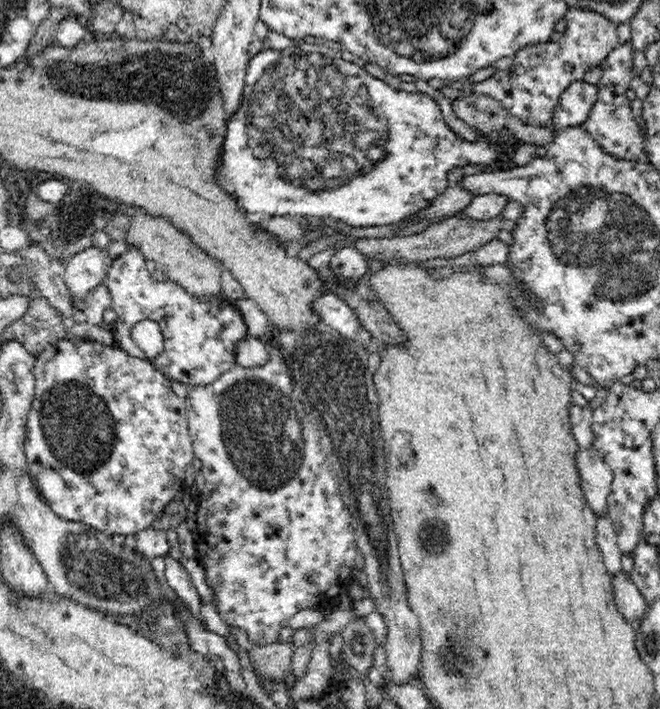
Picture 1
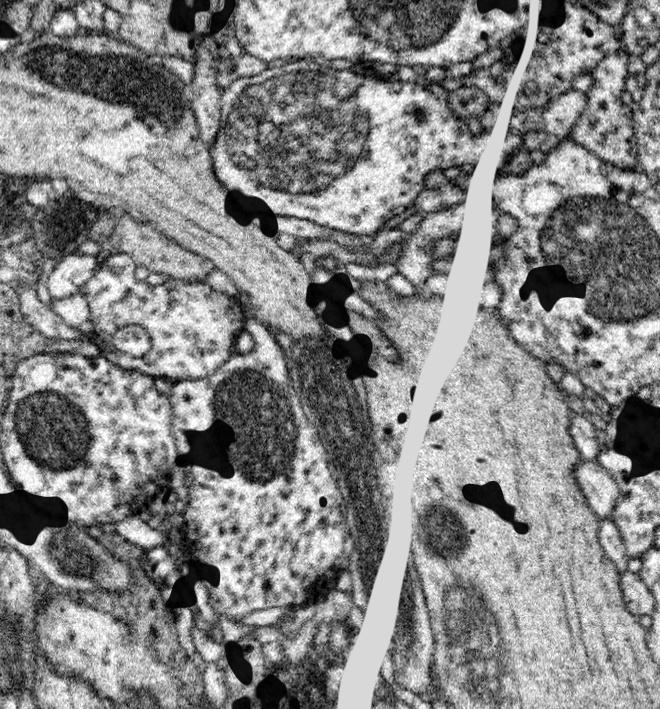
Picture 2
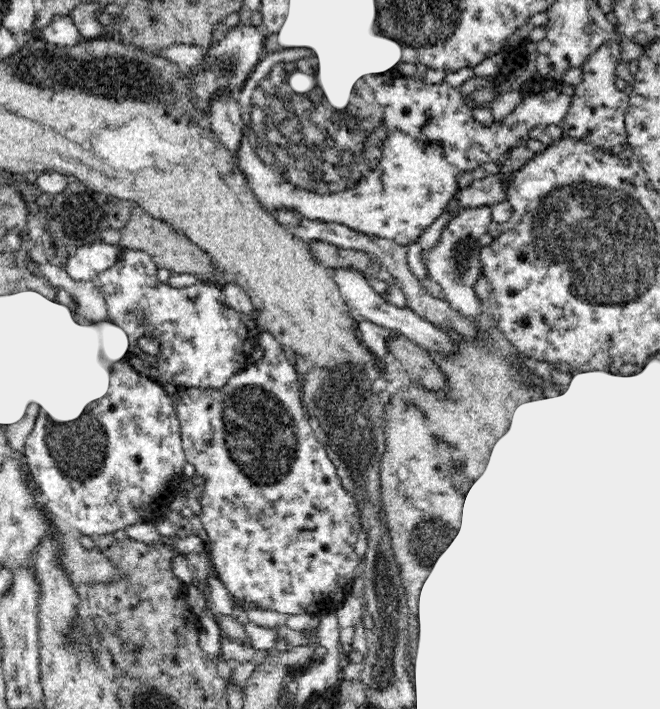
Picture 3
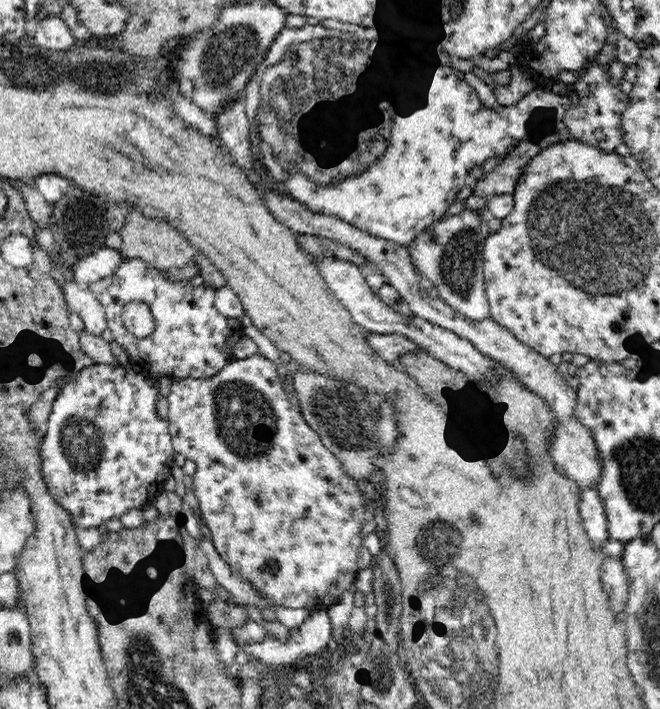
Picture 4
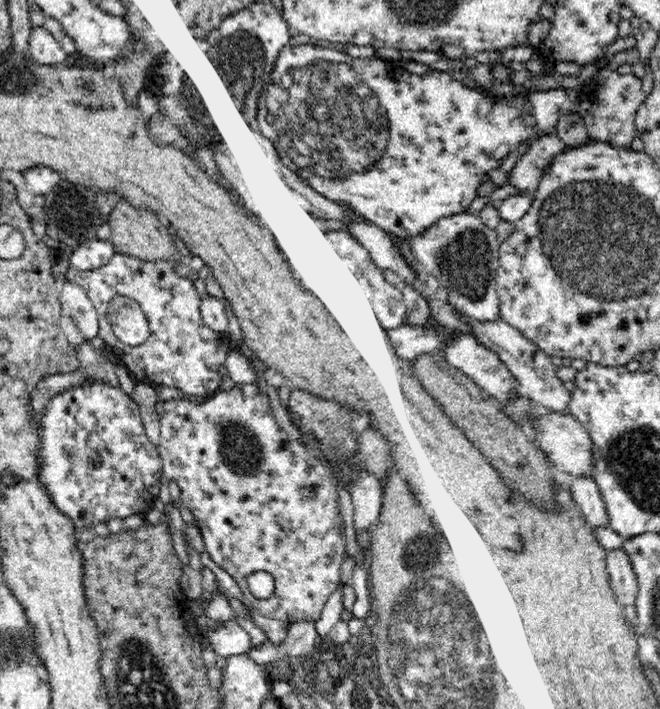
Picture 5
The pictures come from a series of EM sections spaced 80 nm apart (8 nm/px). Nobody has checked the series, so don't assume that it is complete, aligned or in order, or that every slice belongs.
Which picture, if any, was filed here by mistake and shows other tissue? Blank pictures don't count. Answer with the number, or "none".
none

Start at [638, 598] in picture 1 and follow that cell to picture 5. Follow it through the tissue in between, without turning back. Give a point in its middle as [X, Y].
[619, 568]

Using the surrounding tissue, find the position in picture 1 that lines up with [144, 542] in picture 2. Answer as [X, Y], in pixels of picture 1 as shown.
[161, 551]

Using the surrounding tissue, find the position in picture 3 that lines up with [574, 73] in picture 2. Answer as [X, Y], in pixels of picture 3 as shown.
[571, 65]

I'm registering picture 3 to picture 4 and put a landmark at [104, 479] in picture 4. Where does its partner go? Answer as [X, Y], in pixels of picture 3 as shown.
[102, 484]

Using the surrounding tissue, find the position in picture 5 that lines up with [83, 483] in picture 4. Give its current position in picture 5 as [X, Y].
[71, 490]

